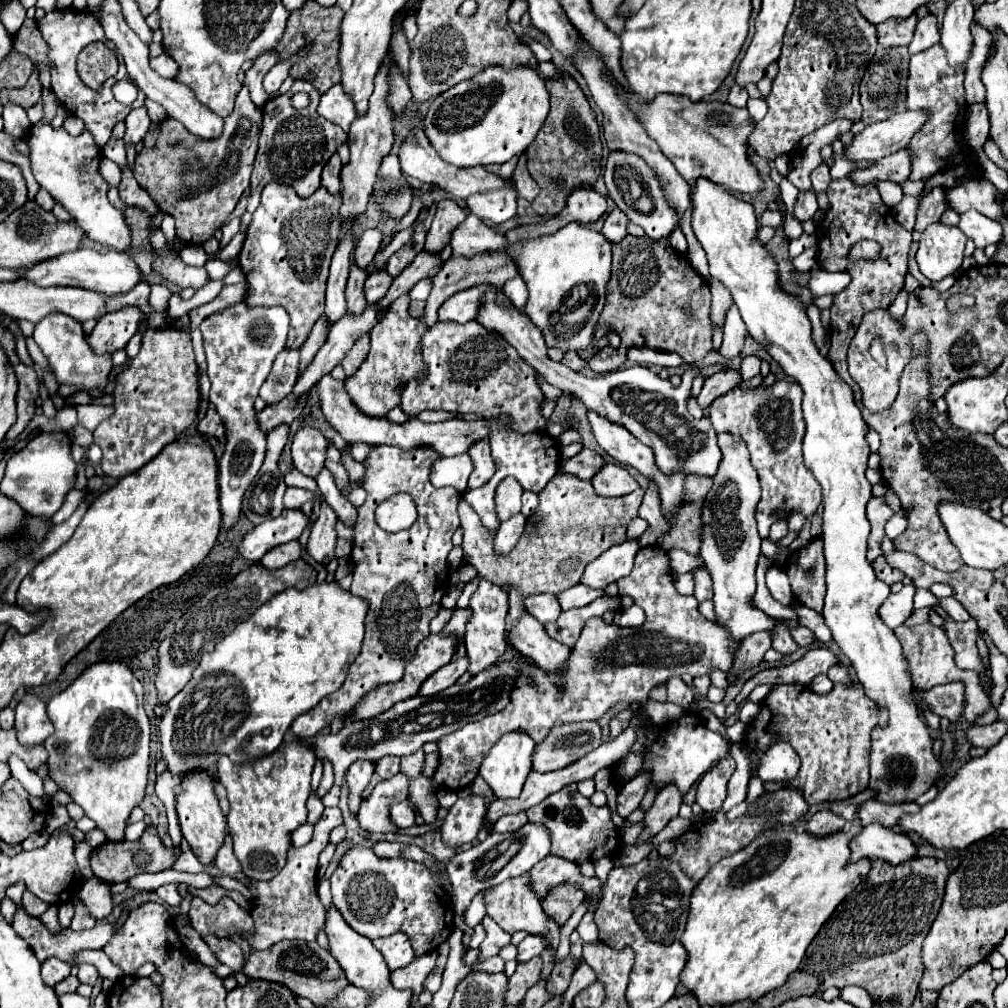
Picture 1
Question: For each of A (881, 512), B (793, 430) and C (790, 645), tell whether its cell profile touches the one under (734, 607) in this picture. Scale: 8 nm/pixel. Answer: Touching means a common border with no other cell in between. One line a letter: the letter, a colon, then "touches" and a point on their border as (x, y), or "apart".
A: apart
B: touches (755, 472)
C: touches (773, 625)

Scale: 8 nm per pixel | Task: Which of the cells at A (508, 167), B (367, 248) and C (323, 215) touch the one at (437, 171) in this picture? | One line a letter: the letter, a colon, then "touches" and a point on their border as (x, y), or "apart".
A: touches (501, 177)
B: apart
C: apart

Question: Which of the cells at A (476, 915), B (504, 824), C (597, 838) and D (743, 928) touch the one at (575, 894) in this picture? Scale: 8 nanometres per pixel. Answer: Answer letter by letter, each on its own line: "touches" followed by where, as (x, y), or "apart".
A: apart
B: apart
C: apart
D: apart

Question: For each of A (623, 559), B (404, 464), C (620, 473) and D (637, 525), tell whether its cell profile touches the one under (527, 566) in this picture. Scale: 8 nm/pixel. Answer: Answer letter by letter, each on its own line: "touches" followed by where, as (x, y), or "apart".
A: touches (601, 555)
B: touches (457, 513)
C: touches (610, 497)
D: touches (627, 526)

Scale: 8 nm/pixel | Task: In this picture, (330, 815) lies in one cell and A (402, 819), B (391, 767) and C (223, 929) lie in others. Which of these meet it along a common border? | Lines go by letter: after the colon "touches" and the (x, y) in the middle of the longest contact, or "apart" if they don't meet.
A: apart
B: apart
C: touches (252, 923)

